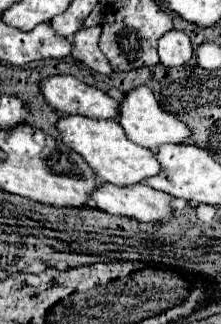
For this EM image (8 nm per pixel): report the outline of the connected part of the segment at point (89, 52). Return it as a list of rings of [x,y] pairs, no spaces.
[[[82,27],[80,31],[76,31],[76,35],[72,37],[72,57],[98,73],[112,73],[108,59],[98,49],[100,33],[100,27]]]

